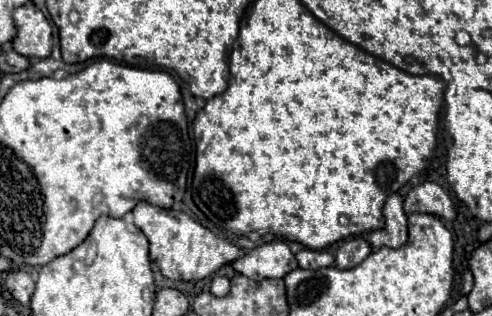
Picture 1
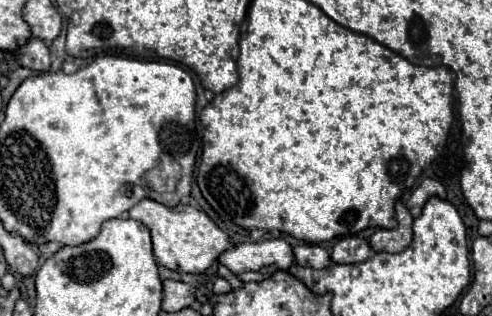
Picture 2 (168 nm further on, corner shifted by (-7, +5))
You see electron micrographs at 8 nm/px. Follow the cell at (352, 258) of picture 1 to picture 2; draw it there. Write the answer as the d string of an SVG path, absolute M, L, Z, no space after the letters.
M343 237L331 249L335 263L361 263L371 255L371 247L363 237Z

